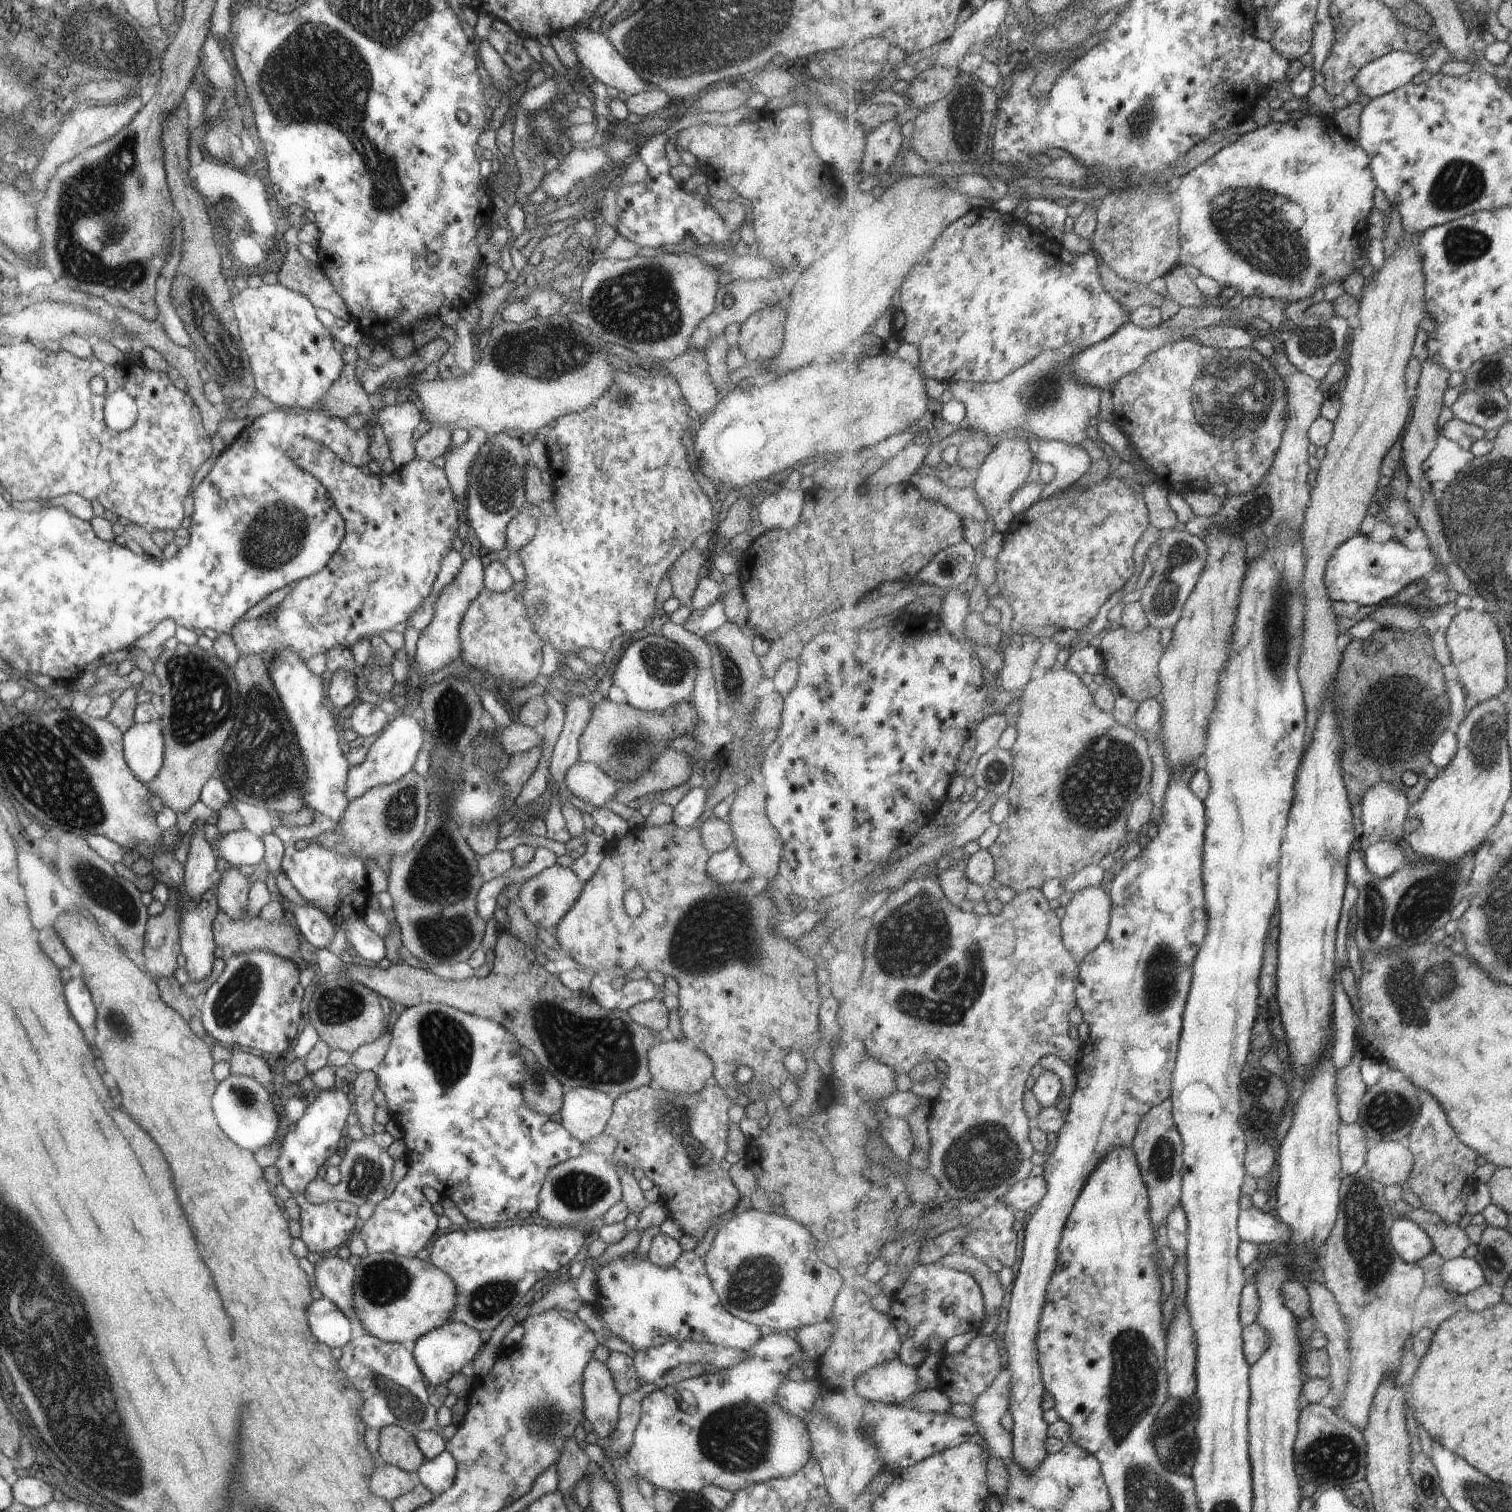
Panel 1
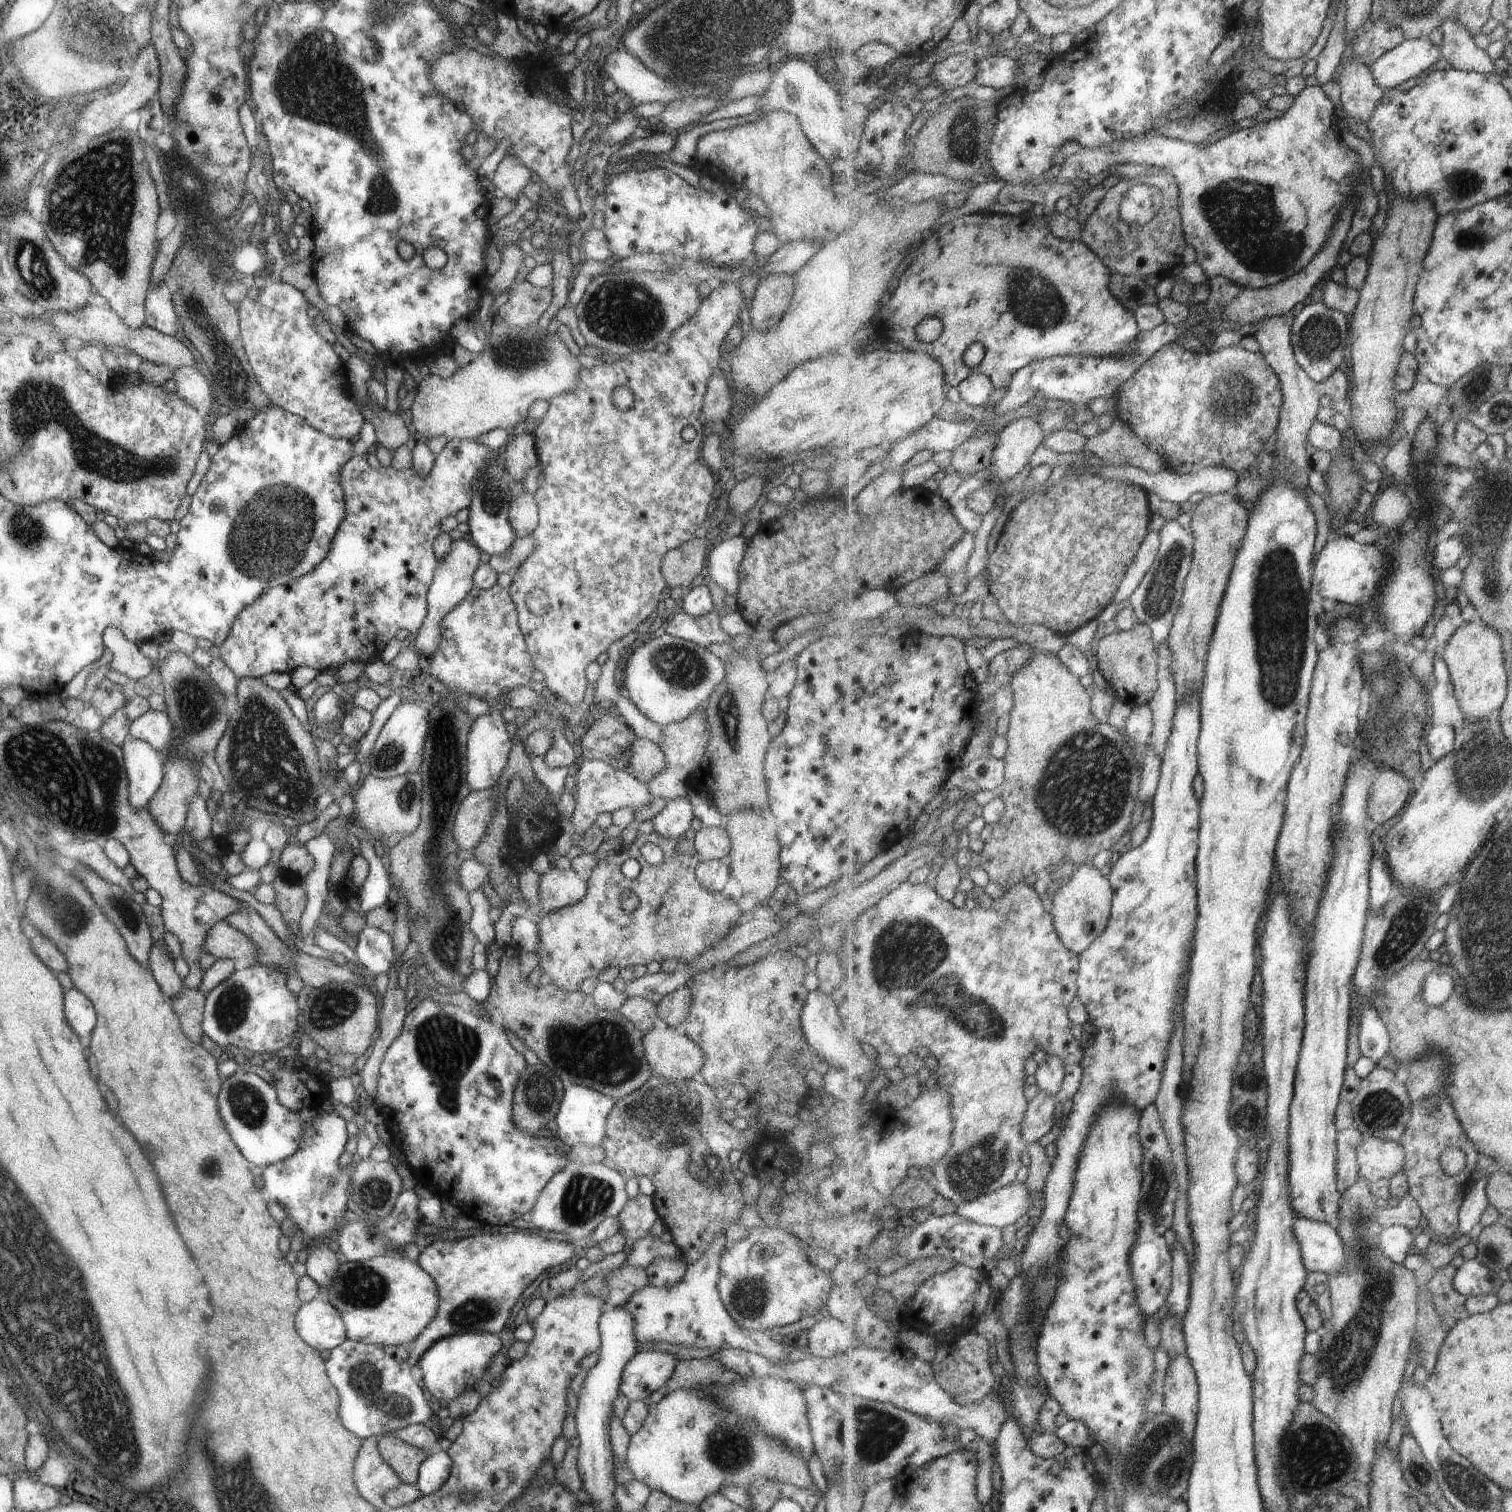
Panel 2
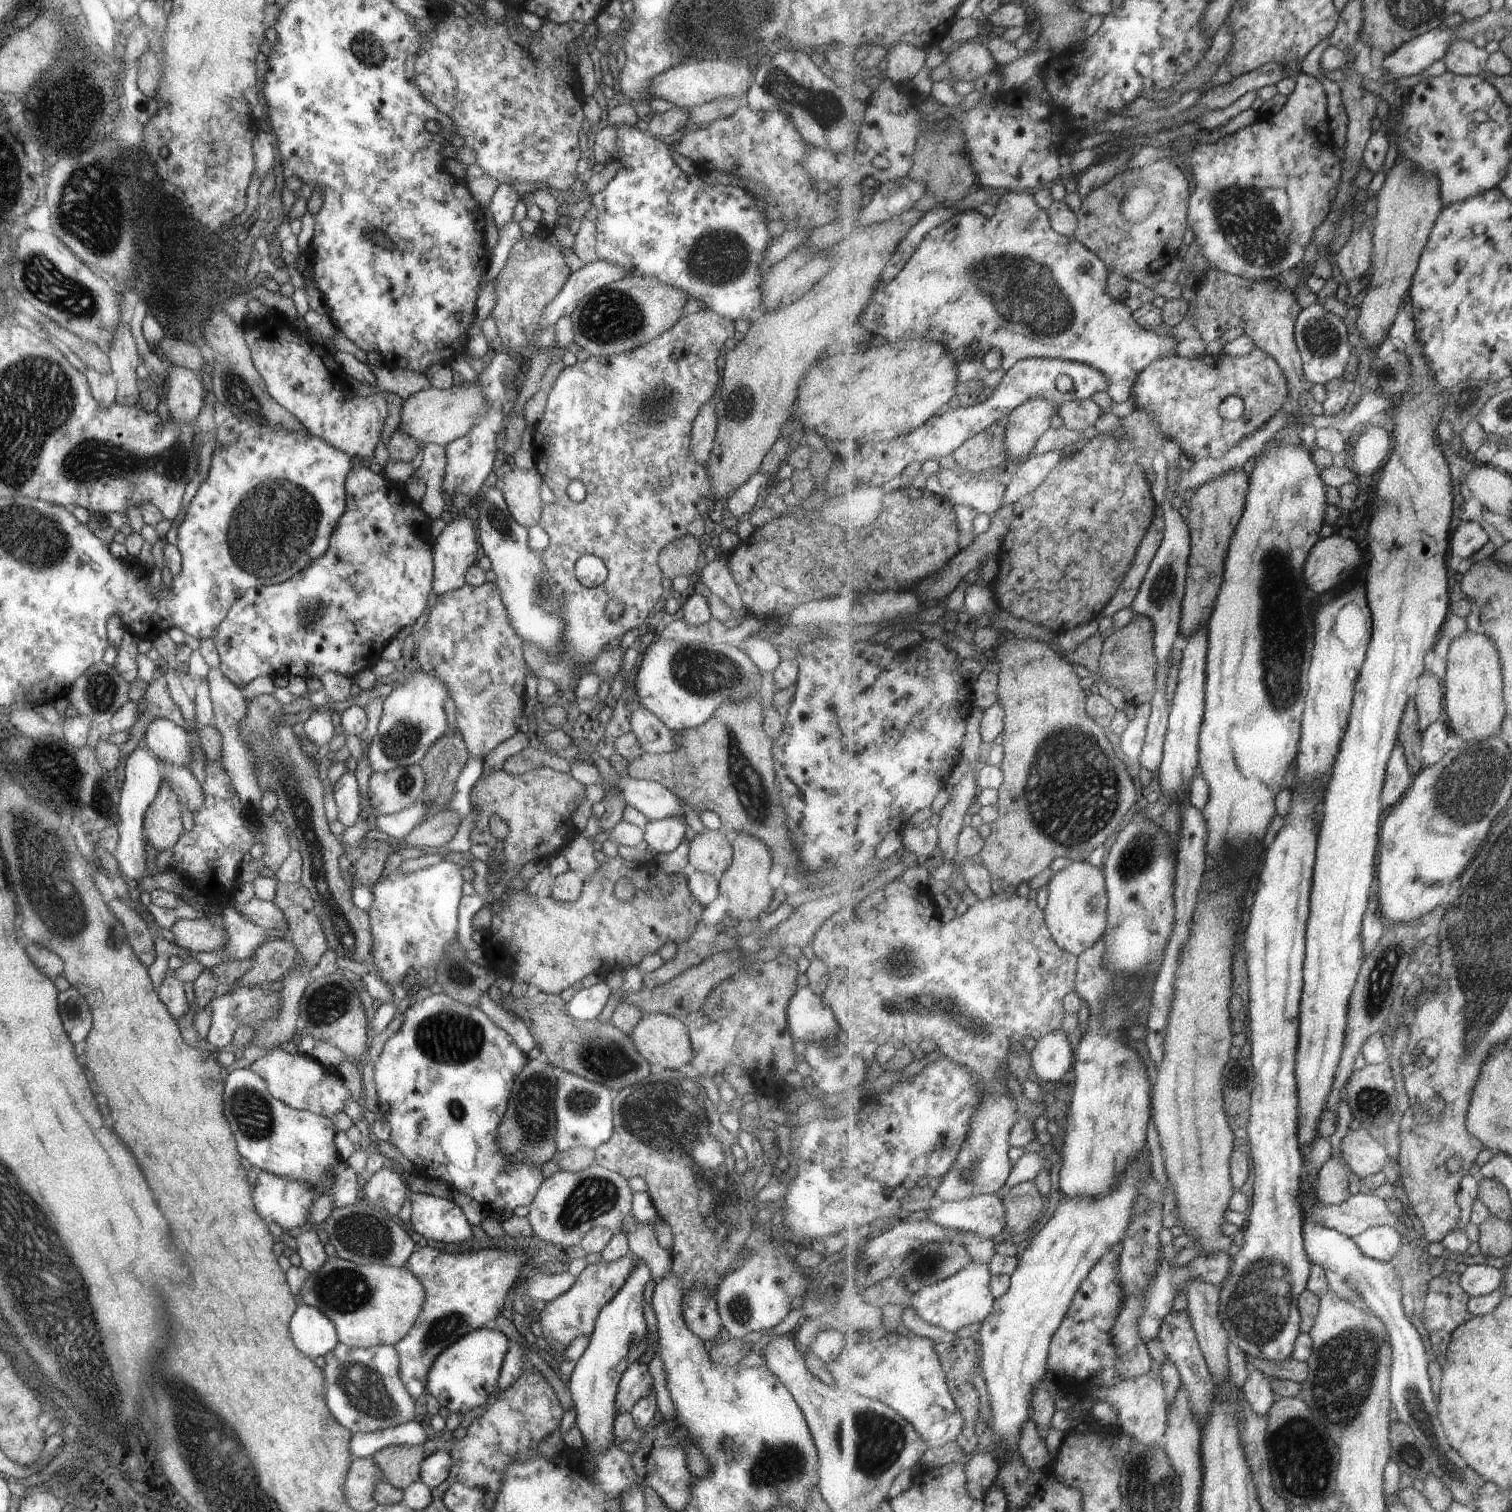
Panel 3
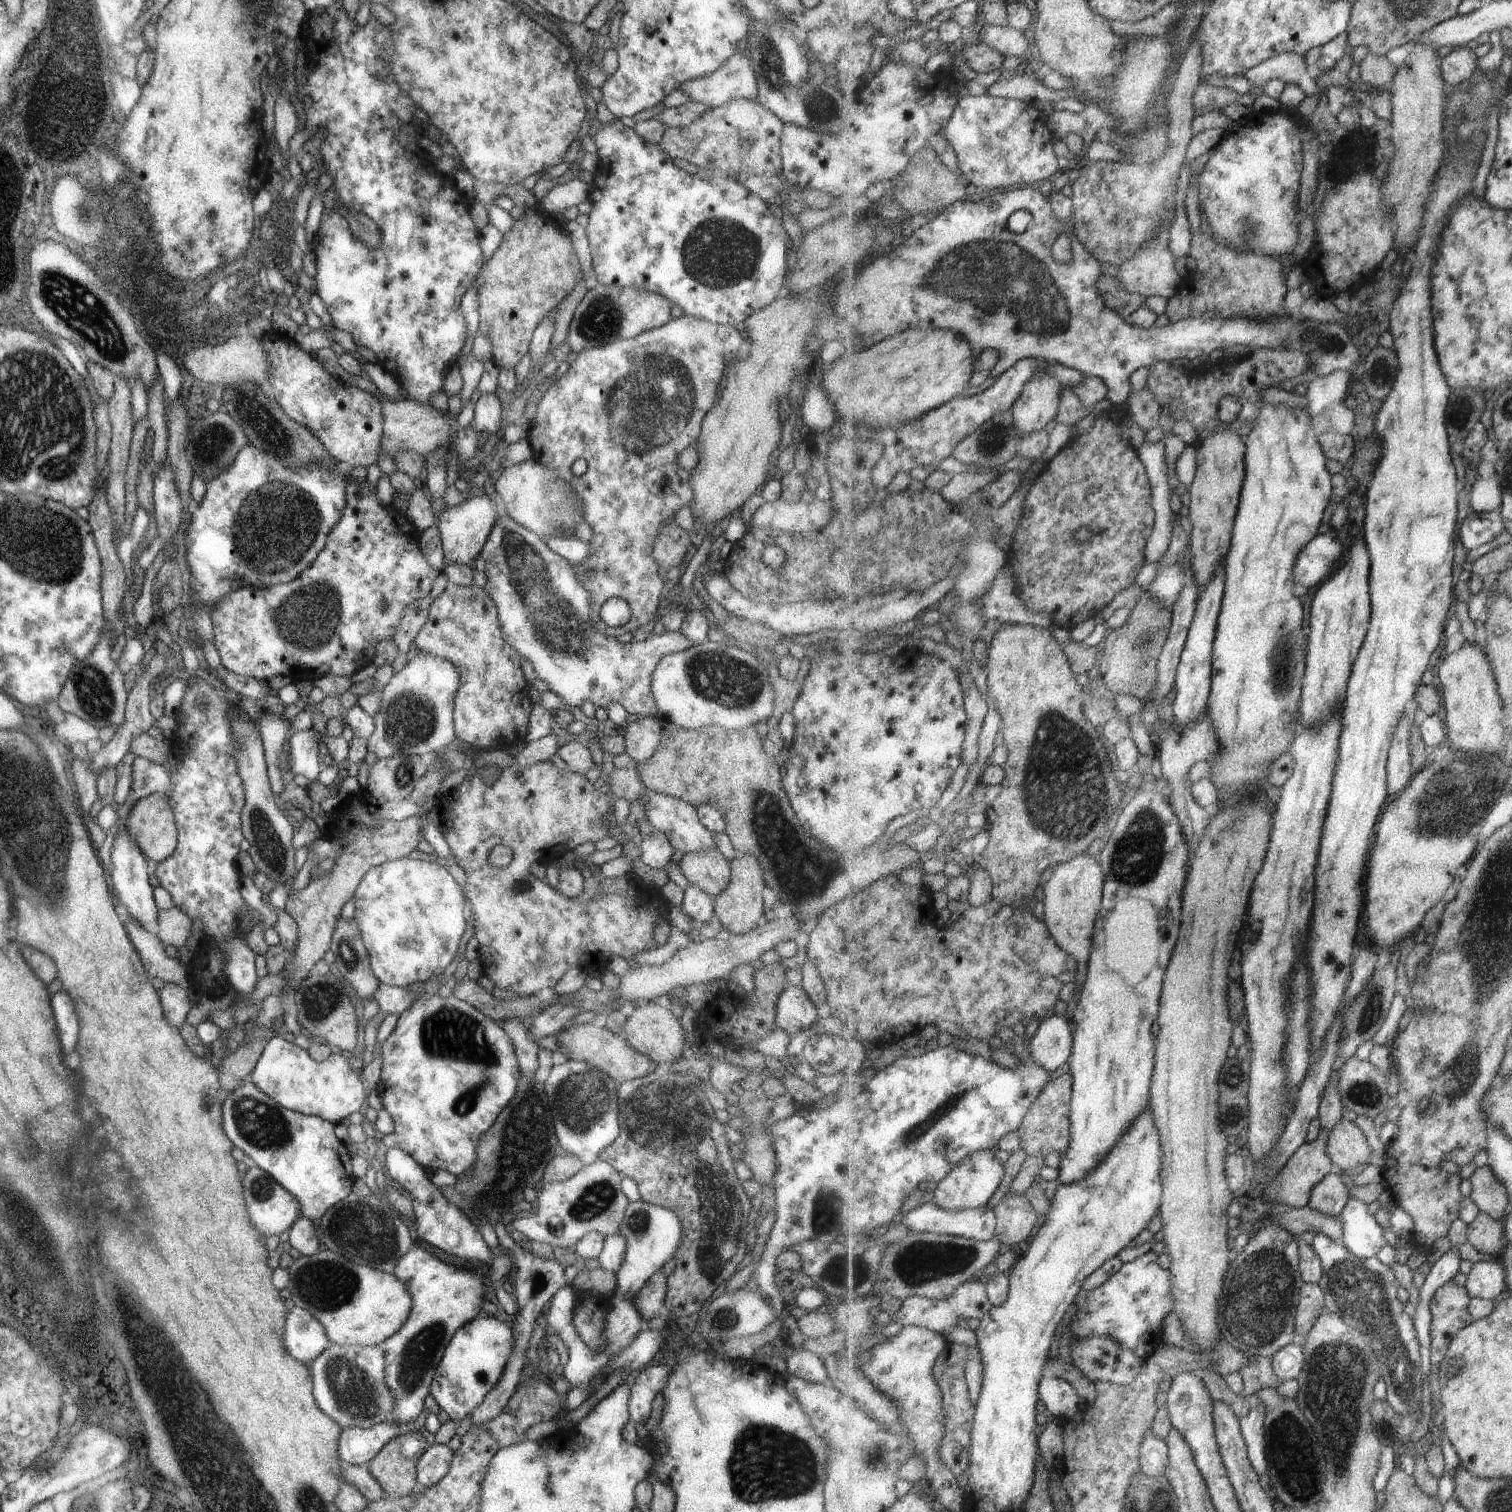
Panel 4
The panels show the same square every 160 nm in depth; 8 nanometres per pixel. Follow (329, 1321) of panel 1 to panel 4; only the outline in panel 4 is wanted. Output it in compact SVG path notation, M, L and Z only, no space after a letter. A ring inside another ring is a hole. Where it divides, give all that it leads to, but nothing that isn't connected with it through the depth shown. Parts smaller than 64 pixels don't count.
M301 1307L288 1310L283 1324L283 1338L285 1350L302 1363L313 1360L331 1345L323 1325Z

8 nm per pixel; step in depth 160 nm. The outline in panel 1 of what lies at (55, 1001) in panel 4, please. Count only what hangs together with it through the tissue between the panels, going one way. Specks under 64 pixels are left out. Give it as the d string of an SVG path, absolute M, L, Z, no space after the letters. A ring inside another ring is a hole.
M75 976L63 986L63 996L67 1002L67 1008L73 1016L73 1020L85 1028L85 1026L93 1026L95 1020L95 1008L91 1004L89 998L89 990L85 986L80 976Z

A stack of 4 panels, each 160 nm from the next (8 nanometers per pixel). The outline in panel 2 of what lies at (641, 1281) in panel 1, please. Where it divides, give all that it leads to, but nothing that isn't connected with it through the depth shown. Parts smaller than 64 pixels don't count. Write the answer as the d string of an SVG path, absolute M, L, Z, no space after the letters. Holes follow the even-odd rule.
M722 1233L720 1236L714 1237L710 1246L705 1253L693 1263L686 1266L682 1280L676 1281L675 1284L668 1287L654 1287L653 1285L645 1285L641 1290L637 1290L629 1296L629 1300L620 1308L631 1316L633 1324L633 1335L637 1343L669 1343L673 1346L681 1348L709 1348L722 1349L731 1348L748 1351L758 1356L767 1358L772 1362L785 1361L790 1351L791 1343L782 1339L764 1334L763 1331L749 1331L740 1328L727 1314L721 1300L719 1299L717 1290L717 1282L719 1279L719 1258L726 1244L726 1238Z

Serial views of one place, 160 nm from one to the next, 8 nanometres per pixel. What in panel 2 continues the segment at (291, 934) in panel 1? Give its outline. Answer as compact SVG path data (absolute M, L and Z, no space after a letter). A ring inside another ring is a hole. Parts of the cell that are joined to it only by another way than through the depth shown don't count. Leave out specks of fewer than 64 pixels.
M218 921L205 932L200 953L209 954L215 959L248 958L254 961L255 944L239 930L225 921Z

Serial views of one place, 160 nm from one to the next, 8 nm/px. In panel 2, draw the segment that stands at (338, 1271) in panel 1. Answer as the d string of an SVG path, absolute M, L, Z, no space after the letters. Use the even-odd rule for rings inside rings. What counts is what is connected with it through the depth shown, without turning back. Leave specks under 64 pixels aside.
M317 1244L311 1250L307 1251L307 1260L305 1260L306 1275L315 1281L318 1287L327 1286L331 1276L335 1276L335 1270L339 1266L335 1252L331 1252L327 1246Z

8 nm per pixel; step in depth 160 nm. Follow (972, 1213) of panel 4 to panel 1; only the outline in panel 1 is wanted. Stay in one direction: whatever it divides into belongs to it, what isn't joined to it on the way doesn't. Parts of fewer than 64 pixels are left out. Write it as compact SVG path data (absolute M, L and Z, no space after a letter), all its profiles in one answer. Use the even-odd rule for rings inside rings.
M1031 1176L1015 1184L1003 1198L999 1198L999 1202L1005 1200L1005 1204L1009 1204L1015 1212L1025 1210L1028 1212L1029 1208L1041 1203L1045 1194L1047 1194L1047 1180L1043 1176Z

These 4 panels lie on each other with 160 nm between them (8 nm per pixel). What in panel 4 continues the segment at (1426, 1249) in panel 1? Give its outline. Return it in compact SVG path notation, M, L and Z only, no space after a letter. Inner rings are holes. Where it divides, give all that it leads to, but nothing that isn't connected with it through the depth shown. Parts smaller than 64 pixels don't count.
M1350 1197L1342 1212L1342 1219L1344 1245L1357 1256L1364 1259L1376 1257L1387 1244L1381 1224L1375 1220L1369 1212L1368 1204L1362 1200Z

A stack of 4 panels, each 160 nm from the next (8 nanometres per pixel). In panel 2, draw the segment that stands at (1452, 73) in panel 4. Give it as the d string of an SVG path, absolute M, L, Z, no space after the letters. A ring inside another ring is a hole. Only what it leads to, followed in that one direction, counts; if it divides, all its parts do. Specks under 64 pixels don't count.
M1447 18L1443 22L1442 57L1451 65L1452 69L1465 72L1475 72L1485 75L1496 73L1493 58L1486 50L1481 50L1473 36L1463 24L1457 20Z

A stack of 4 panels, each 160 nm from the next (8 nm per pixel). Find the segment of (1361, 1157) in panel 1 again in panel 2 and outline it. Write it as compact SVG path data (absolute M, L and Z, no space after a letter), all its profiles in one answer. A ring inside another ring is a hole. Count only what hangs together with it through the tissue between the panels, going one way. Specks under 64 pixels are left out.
M1352 1127L1338 1132L1337 1136L1337 1184L1341 1196L1347 1194L1361 1178L1357 1148L1364 1135Z

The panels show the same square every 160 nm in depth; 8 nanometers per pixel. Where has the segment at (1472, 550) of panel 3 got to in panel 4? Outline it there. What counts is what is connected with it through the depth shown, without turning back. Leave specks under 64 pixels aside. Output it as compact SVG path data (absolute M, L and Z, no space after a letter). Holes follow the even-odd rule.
M1483 511L1467 515L1459 530L1459 538L1466 552L1479 548L1493 538L1497 538L1503 530L1507 529L1501 512Z

